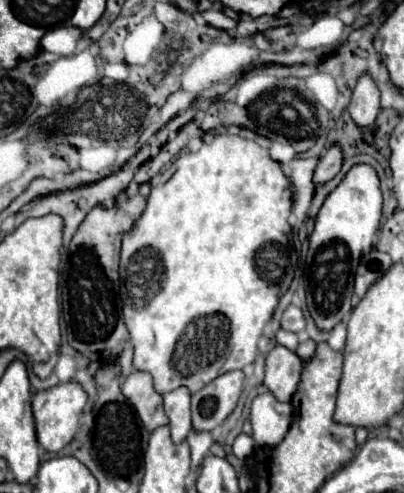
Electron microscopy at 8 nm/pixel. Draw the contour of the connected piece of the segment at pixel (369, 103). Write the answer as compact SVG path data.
M364 75L358 81L352 101L348 105L348 113L350 113L352 121L362 129L374 125L374 121L380 113L380 91L378 91L376 83L372 81L372 77Z

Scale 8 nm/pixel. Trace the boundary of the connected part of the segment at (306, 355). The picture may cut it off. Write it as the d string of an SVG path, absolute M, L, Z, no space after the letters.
M308 339L308 341L304 341L304 343L300 343L300 345L298 345L298 349L296 349L296 355L300 357L300 361L302 361L302 363L308 363L308 361L312 359L312 355L314 355L314 353L316 353L316 343L314 343L314 341L310 341L310 339Z

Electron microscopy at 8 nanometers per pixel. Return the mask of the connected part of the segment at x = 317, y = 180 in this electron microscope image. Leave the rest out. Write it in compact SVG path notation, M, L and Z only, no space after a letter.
M334 145L326 151L322 161L318 161L318 167L316 167L314 179L312 179L314 185L324 185L330 179L334 179L338 175L340 167L342 167L342 151L340 151L338 145Z

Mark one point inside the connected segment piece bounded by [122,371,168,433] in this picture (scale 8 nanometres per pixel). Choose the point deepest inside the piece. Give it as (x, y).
(137, 388)

